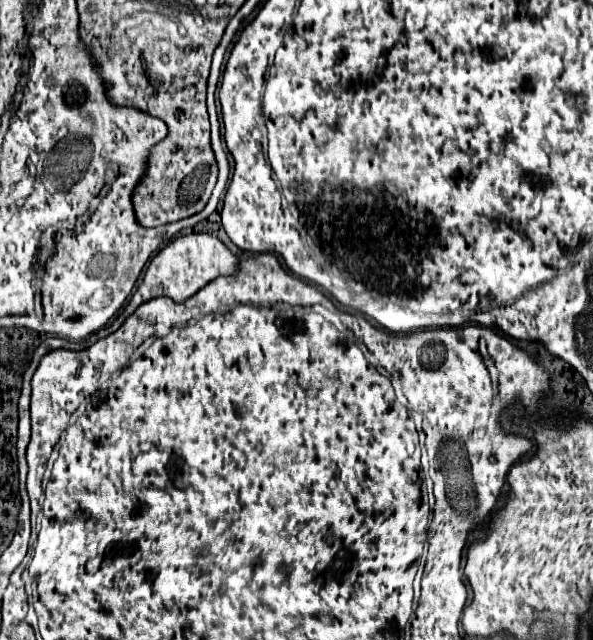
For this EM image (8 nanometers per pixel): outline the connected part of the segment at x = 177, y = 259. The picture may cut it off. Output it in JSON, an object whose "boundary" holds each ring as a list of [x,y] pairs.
{"boundary":[[[192,233],[192,235],[184,235],[184,237],[176,237],[174,241],[170,241],[166,247],[162,247],[156,257],[150,261],[142,283],[138,285],[136,293],[132,295],[130,303],[124,307],[124,311],[118,315],[118,319],[106,327],[106,335],[114,333],[124,321],[126,317],[142,303],[154,299],[154,297],[170,297],[176,303],[186,301],[188,297],[192,297],[194,293],[198,293],[204,285],[208,285],[210,281],[214,281],[216,277],[222,275],[234,275],[238,273],[238,257],[214,235],[208,233]]]}

